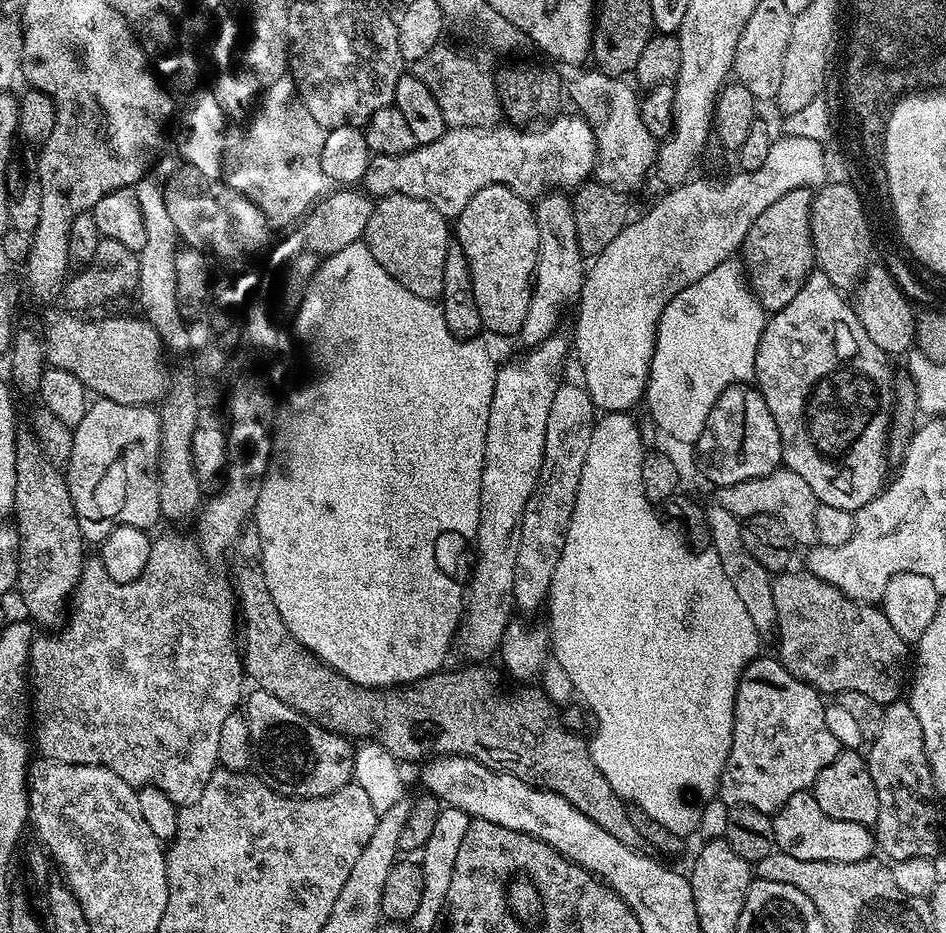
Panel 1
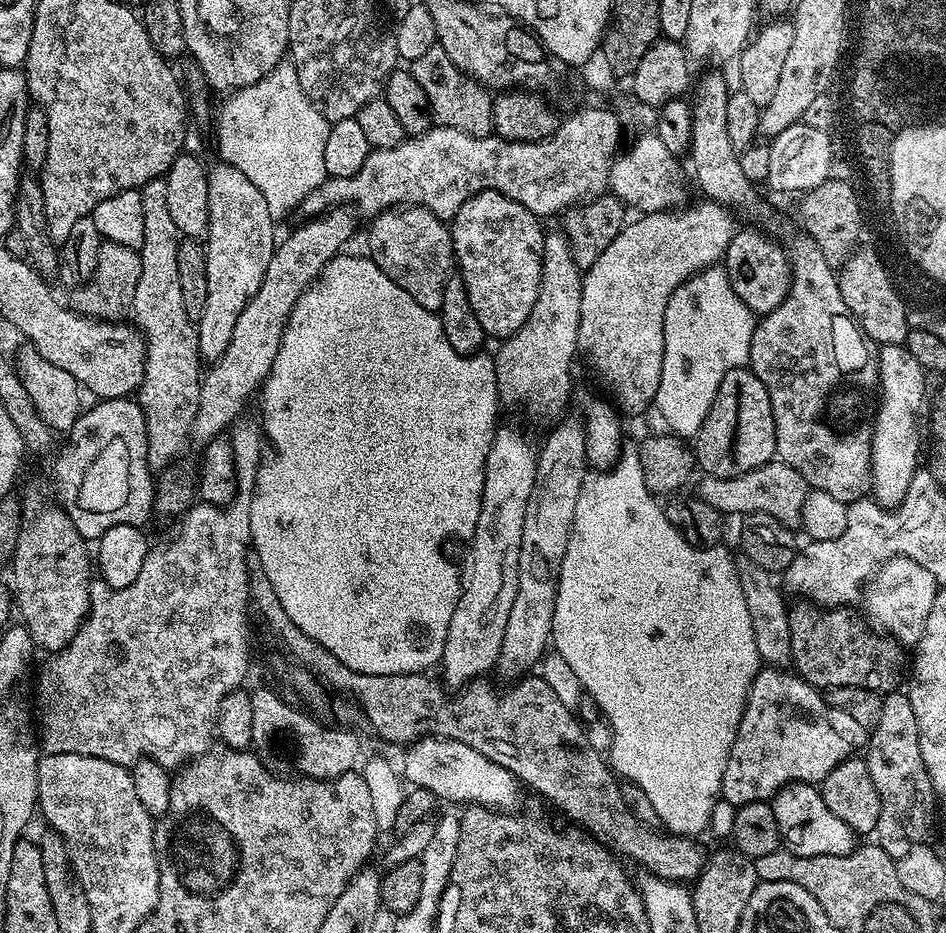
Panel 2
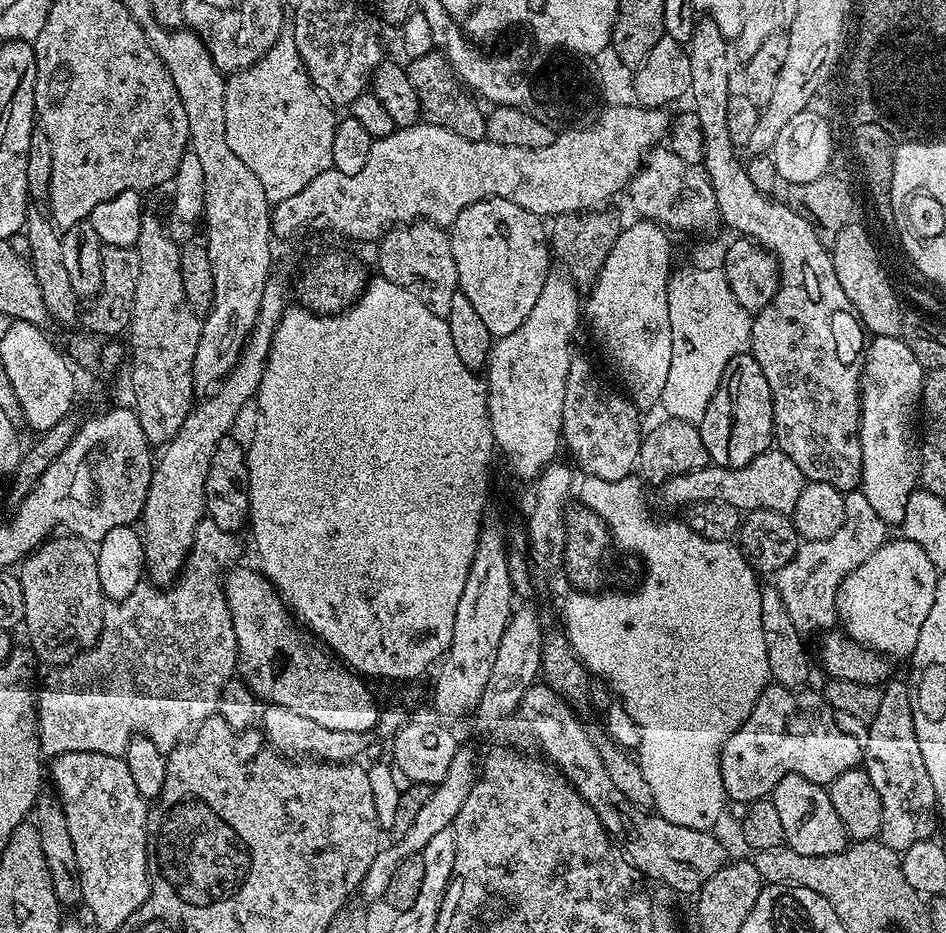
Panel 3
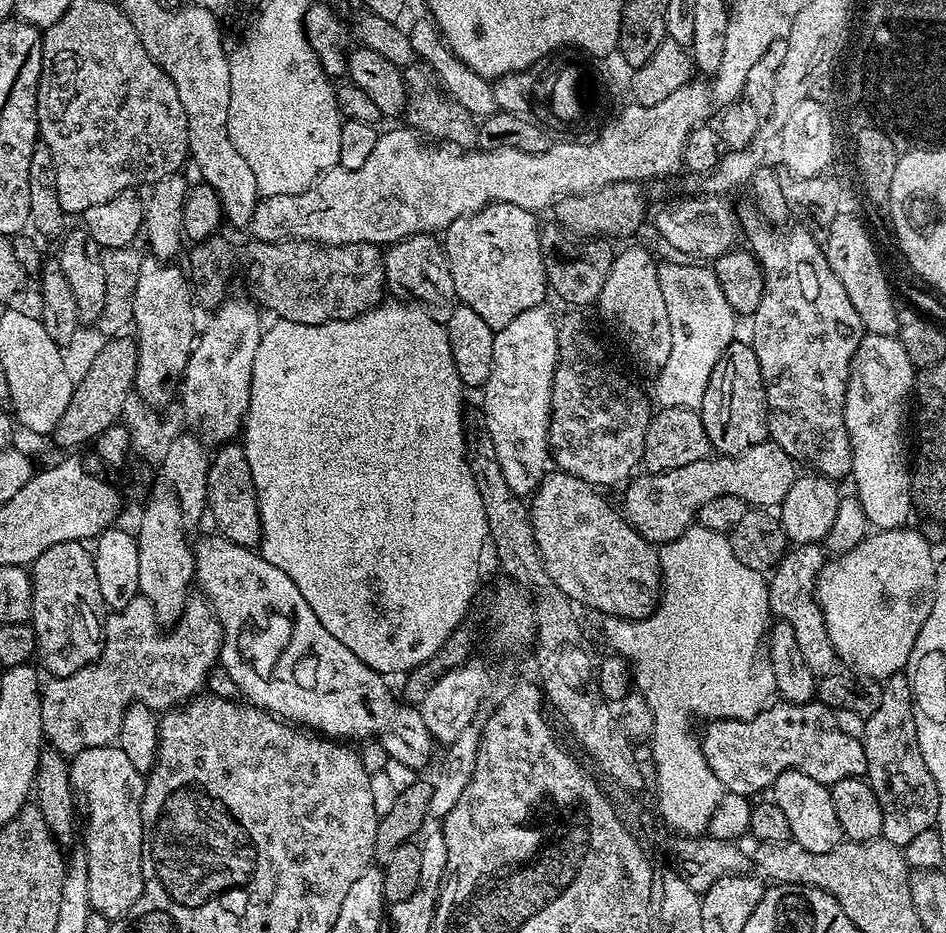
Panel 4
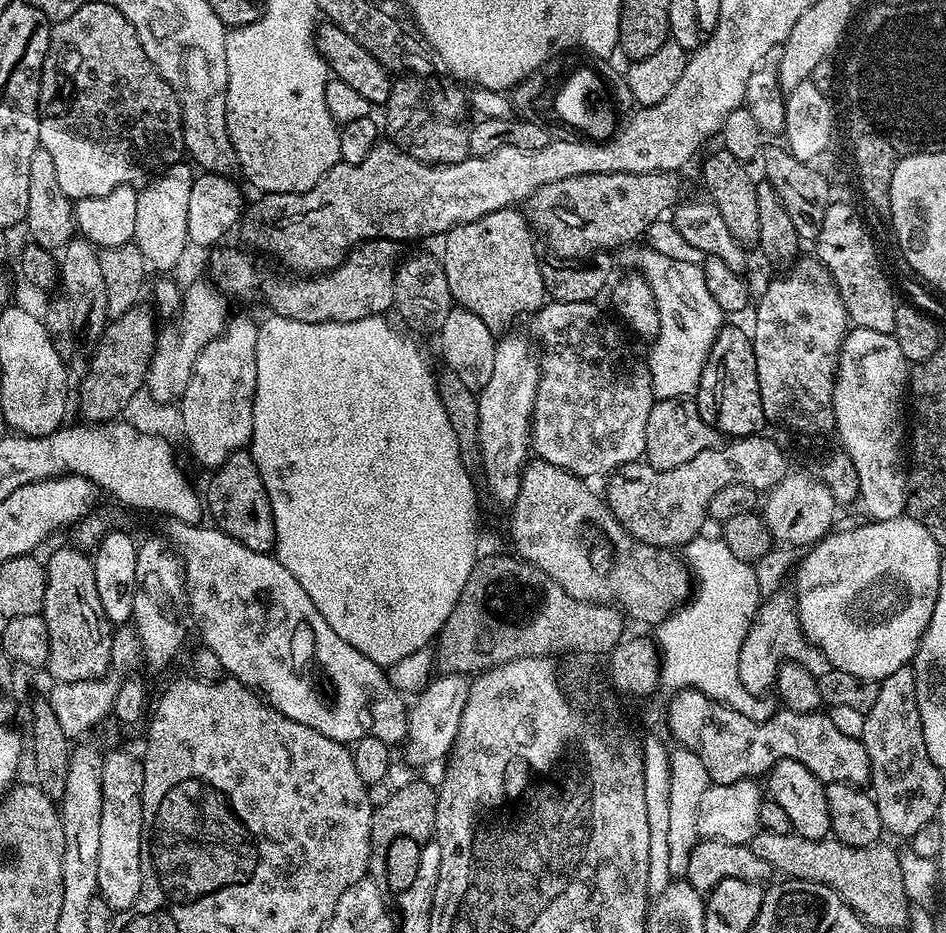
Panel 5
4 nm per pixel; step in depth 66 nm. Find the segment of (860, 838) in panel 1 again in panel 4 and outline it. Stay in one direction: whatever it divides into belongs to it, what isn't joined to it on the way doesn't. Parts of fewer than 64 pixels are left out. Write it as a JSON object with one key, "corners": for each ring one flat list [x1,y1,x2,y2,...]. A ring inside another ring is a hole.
{"corners":[[793,768,786,769,772,783,770,789,772,803,786,814,786,822,790,826,790,839,802,850,810,850,810,854,826,854,834,850,845,839,842,826,838,826,838,814,834,814,834,798,829,785,814,782,810,774,802,774]]}

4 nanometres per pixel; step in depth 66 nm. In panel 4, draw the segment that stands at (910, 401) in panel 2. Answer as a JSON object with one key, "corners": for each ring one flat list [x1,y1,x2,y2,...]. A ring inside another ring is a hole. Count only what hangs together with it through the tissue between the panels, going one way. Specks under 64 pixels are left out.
{"corners":[[865,335,852,359,848,375,848,389,844,403,844,421,852,447,850,480,856,483,854,495,860,501,869,525,885,532,905,527,908,515,914,512,912,503,912,469,910,467,910,424,904,419,910,416,910,400,916,383,916,365,910,362,910,354,896,336]]}

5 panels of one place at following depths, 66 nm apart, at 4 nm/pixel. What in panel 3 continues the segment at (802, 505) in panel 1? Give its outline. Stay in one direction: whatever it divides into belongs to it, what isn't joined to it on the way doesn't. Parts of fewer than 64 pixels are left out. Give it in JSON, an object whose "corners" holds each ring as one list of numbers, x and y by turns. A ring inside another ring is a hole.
{"corners":[[773,446,767,452,758,454,754,462,741,468,709,466,686,474,678,474,664,483,659,492,661,498,677,510,703,500,721,500,730,502,730,506,741,509,745,513,750,513,755,508,765,508,790,514,798,502,798,494,802,494,805,483,802,470,798,470,798,466,794,466,794,461,786,458,784,452]]}

